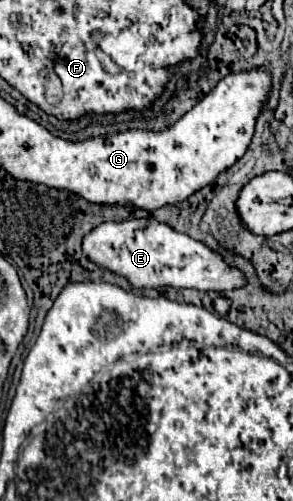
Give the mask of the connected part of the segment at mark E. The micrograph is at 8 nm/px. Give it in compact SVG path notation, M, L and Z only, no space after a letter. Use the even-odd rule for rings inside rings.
M155 219L103 223L83 239L83 255L91 263L125 277L133 289L193 287L199 291L227 291L245 285L243 273L227 267L225 261L201 241L177 233Z

